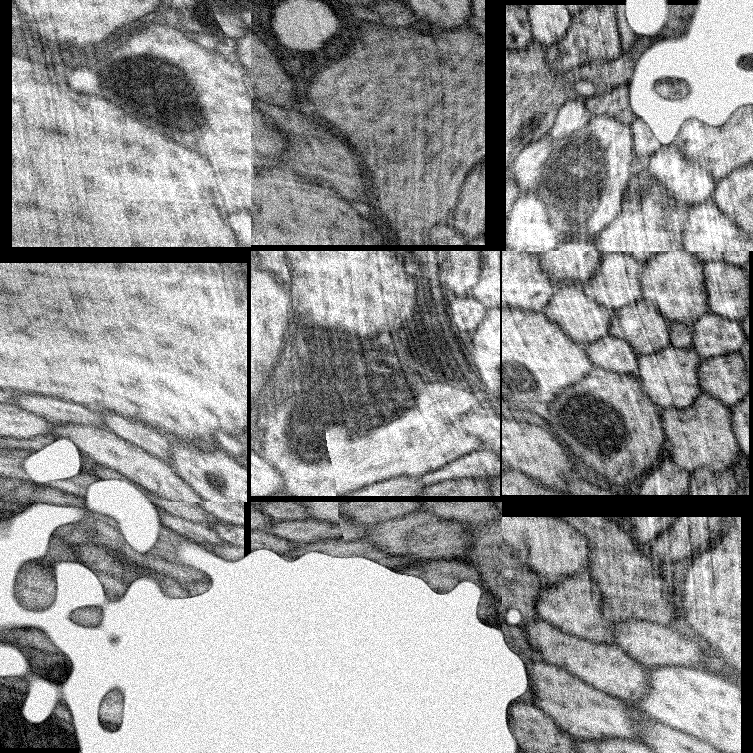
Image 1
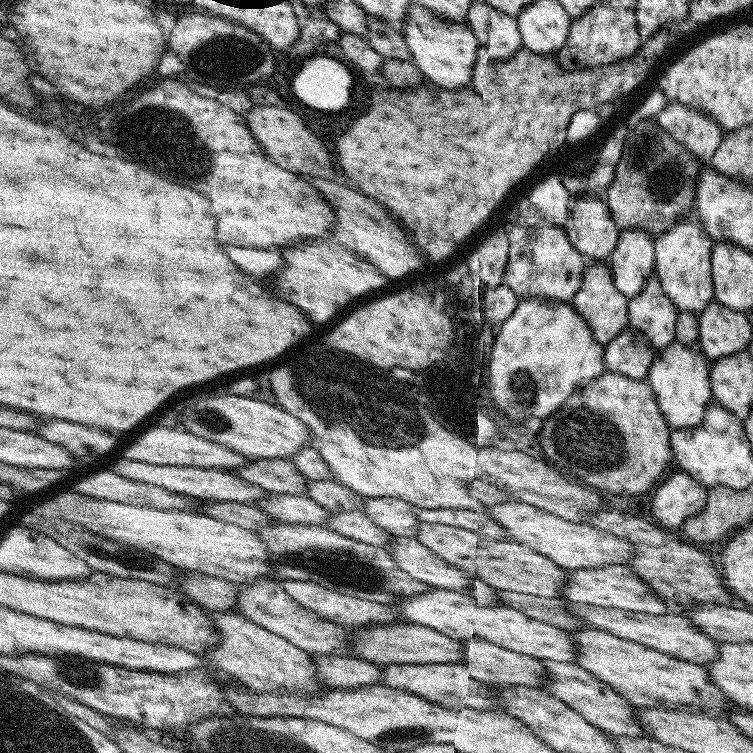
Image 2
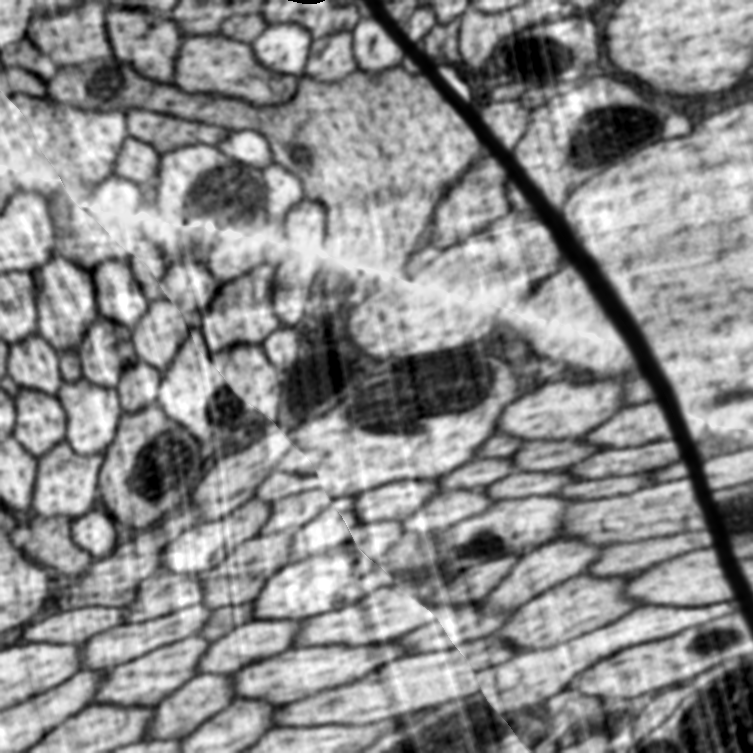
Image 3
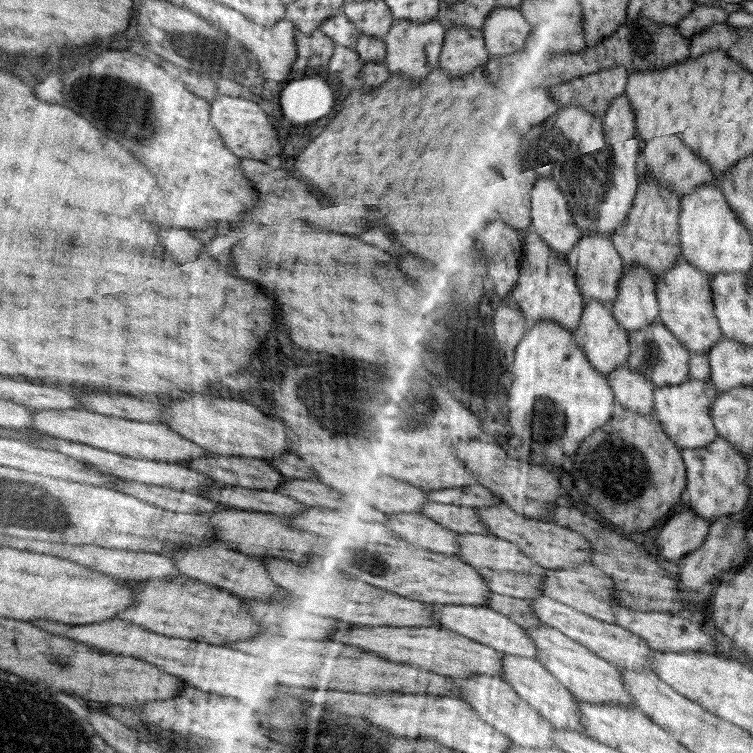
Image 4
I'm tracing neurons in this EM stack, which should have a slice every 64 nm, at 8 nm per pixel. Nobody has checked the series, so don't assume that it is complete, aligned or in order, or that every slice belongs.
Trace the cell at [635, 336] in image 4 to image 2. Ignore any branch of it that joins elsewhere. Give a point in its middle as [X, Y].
[653, 313]

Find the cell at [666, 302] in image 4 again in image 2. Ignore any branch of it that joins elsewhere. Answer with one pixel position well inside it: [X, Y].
[683, 255]

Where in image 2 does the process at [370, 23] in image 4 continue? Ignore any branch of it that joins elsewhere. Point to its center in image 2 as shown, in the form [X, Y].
[383, 0]

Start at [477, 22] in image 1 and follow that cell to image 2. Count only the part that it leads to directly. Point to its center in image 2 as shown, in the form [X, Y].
[498, 37]

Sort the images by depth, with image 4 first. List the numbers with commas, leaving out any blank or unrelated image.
4, 3, 1, 2

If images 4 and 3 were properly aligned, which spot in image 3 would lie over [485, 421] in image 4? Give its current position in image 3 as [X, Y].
[303, 430]

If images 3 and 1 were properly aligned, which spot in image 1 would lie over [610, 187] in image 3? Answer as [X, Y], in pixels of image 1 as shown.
[147, 150]

